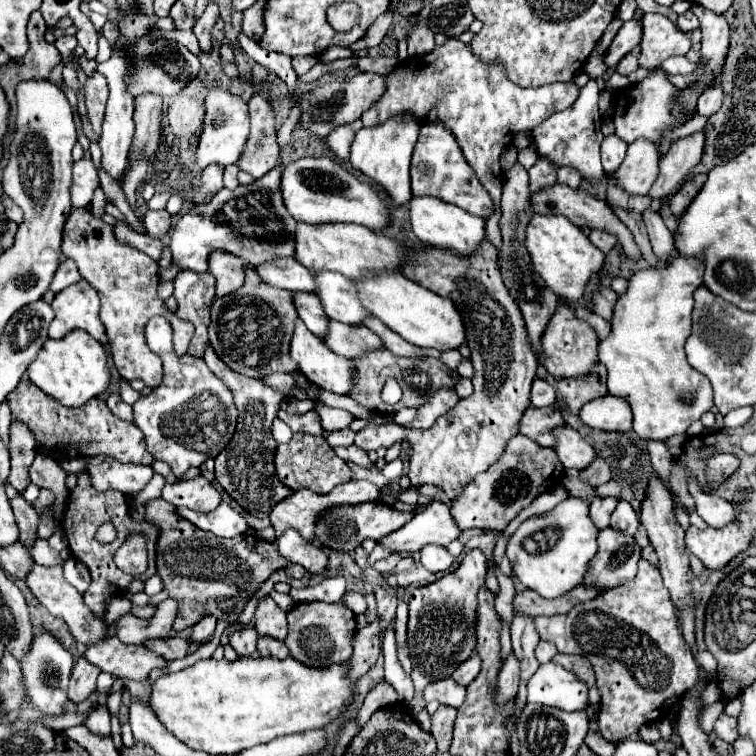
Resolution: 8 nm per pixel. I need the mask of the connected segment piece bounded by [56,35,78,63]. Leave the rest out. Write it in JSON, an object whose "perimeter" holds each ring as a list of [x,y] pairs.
{"perimeter":[[[62,35],[62,37],[56,39],[56,47],[60,49],[60,55],[62,55],[64,63],[68,61],[68,55],[70,55],[70,51],[74,51],[76,45],[78,43],[76,43],[76,37],[74,35]]]}

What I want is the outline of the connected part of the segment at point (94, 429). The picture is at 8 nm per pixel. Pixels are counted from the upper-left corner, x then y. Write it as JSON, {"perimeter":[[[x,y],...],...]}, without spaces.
{"perimeter":[[[22,379],[14,393],[10,393],[10,413],[12,419],[24,423],[38,441],[38,451],[52,457],[54,461],[68,461],[74,457],[96,457],[106,455],[122,463],[142,463],[152,465],[150,453],[146,453],[142,431],[134,423],[118,419],[106,405],[104,399],[90,399],[82,407],[66,407],[54,397],[40,391],[28,379]]]}

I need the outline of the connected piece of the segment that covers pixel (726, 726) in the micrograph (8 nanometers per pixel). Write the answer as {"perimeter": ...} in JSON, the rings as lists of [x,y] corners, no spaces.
{"perimeter":[[[720,715],[714,723],[714,733],[724,739],[726,743],[734,743],[738,739],[738,723],[734,717],[728,717],[728,715]]]}

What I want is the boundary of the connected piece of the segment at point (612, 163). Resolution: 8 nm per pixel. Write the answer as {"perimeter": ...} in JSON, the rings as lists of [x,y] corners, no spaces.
{"perimeter":[[[608,135],[602,141],[602,165],[604,169],[610,173],[612,169],[618,169],[618,165],[624,161],[626,155],[626,147],[628,143],[622,141],[616,135]]]}

